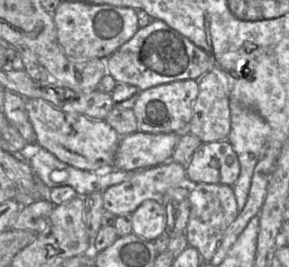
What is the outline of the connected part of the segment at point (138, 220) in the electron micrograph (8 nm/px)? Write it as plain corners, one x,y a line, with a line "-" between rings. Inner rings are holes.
145,200
132,213
132,232
146,240
154,241
165,231
165,211
161,202

